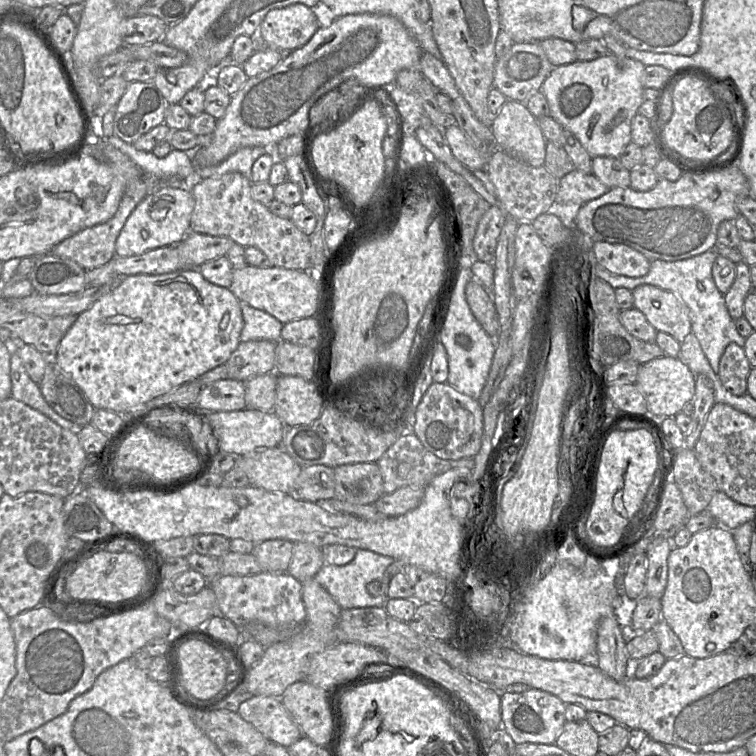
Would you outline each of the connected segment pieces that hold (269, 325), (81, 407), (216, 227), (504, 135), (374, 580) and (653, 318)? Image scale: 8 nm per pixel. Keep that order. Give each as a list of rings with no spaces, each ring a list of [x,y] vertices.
[[[240,301],[243,316],[243,329],[240,342],[252,340],[270,340],[278,342],[281,339],[283,324],[265,311],[258,310],[244,301]]]
[[[51,359],[39,388],[46,402],[61,417],[80,428],[90,424],[95,408],[82,389]]]
[[[238,172],[197,180],[191,187],[195,206],[190,231],[211,236],[229,237],[241,246],[255,246],[269,258],[273,266],[286,269],[310,269],[310,239],[291,219],[273,214],[267,205],[253,199],[252,182]]]
[[[507,100],[493,117],[491,130],[500,149],[530,166],[544,165],[546,139],[524,102]]]
[[[357,549],[354,559],[343,566],[325,564],[314,576],[342,610],[353,608],[384,607],[388,585],[382,585],[385,570],[395,560],[369,550]]]
[[[643,284],[632,290],[634,307],[641,311],[656,331],[665,332],[682,343],[691,332],[688,309],[677,294]]]

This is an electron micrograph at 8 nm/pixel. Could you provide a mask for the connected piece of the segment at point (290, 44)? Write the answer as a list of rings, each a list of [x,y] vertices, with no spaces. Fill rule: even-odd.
[[[296,3],[269,11],[258,33],[269,48],[290,52],[304,46],[319,28],[312,9]]]

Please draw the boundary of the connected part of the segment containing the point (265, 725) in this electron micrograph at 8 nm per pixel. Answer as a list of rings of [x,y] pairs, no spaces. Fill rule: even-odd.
[[[253,695],[240,704],[237,713],[269,741],[289,748],[303,735],[280,698]]]

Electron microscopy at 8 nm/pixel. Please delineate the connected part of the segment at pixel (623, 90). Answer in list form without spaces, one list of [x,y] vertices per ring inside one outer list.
[[[609,54],[591,61],[575,61],[554,67],[544,81],[541,91],[547,98],[550,116],[565,130],[572,132],[592,157],[619,157],[631,142],[632,119],[644,102],[645,65],[636,59]]]

